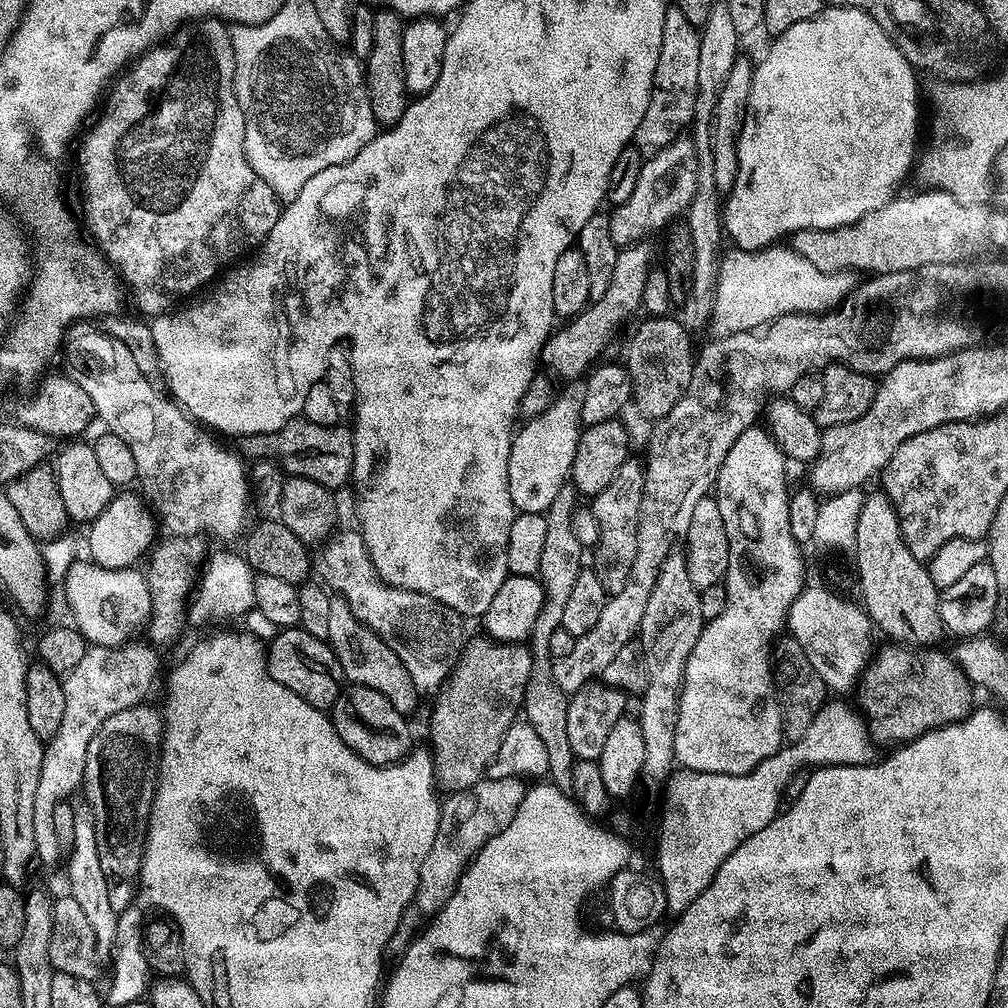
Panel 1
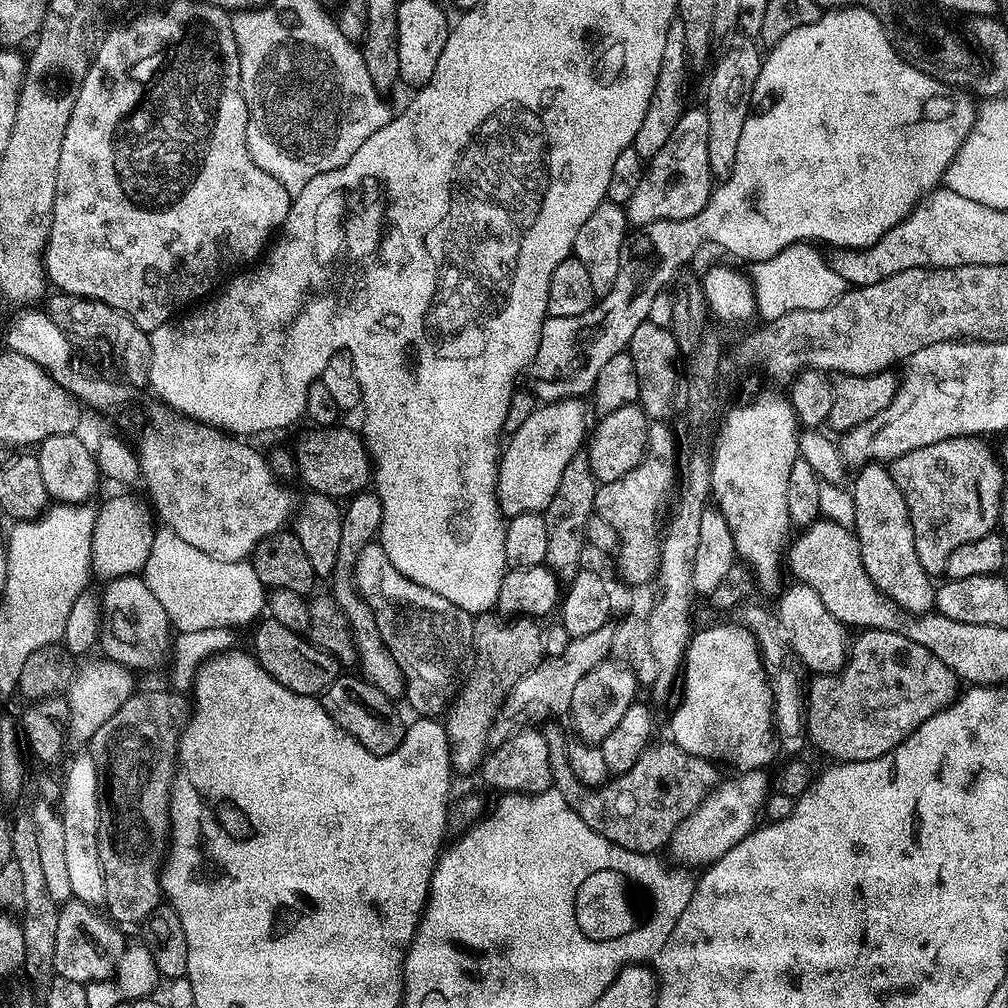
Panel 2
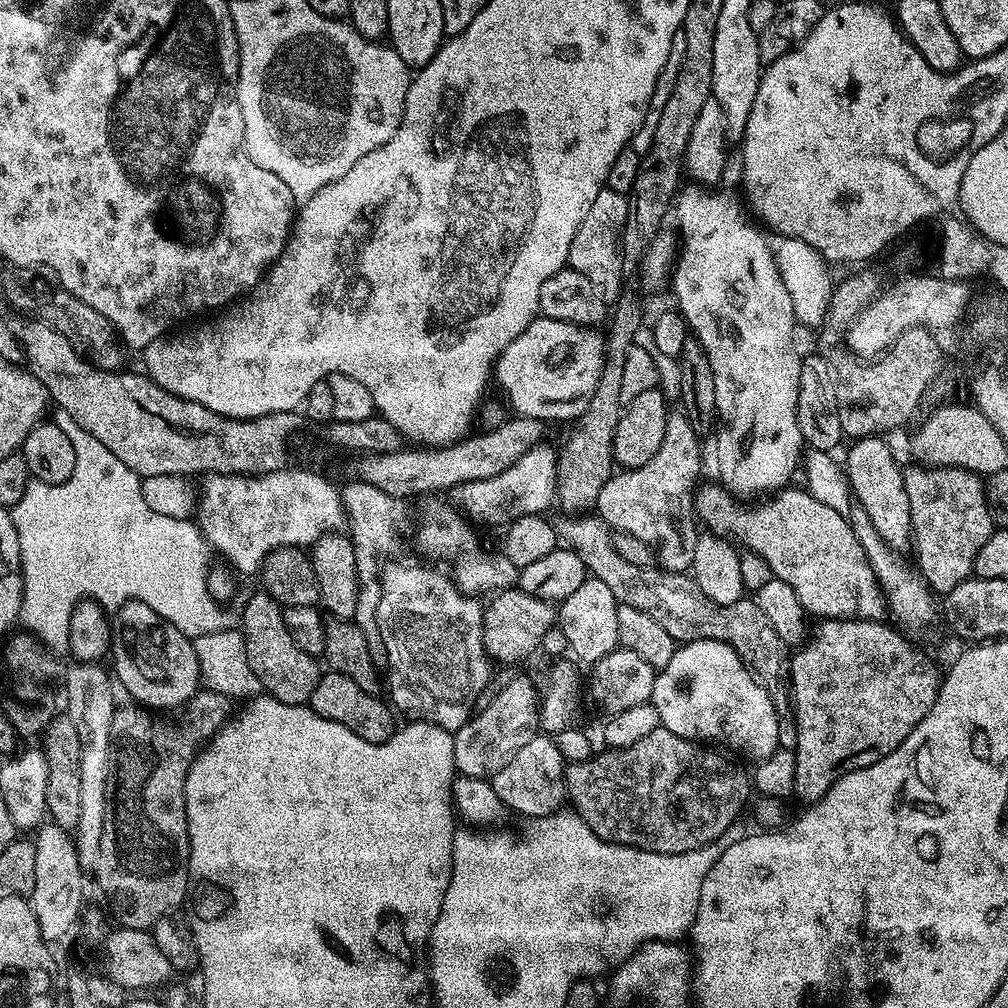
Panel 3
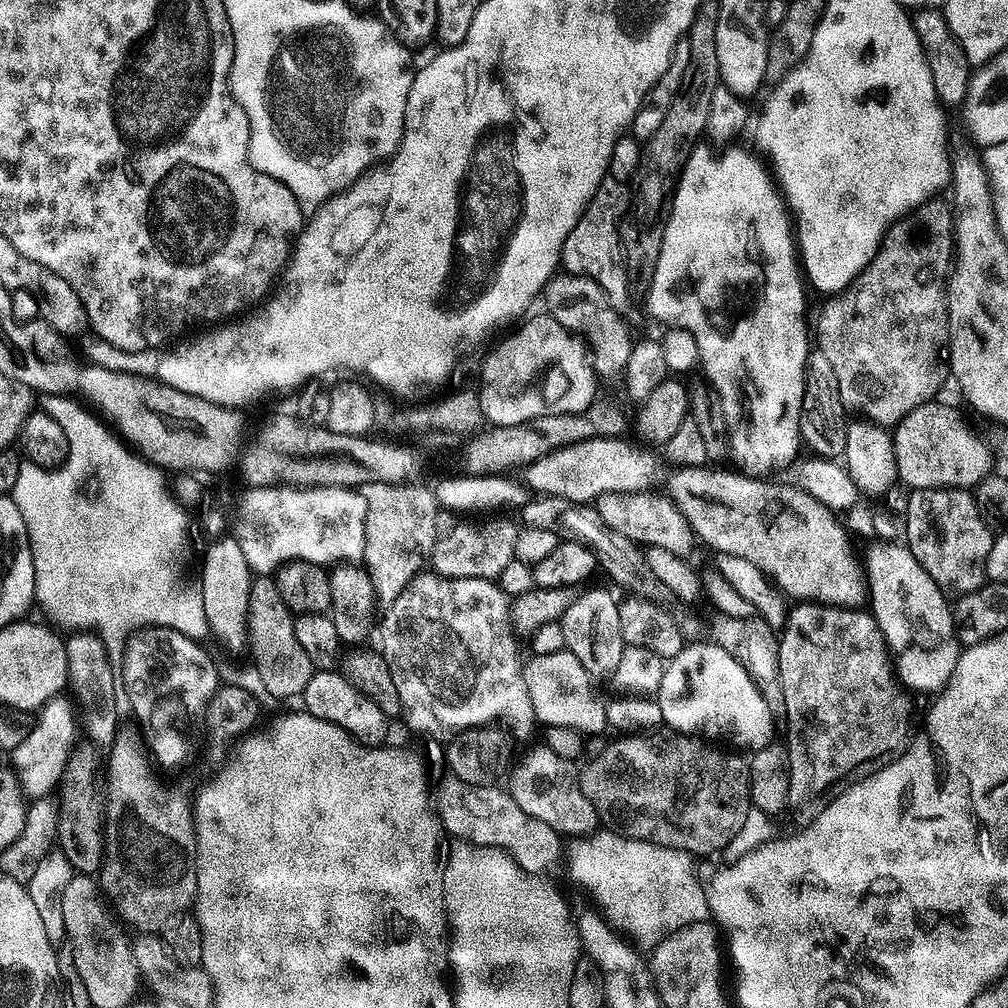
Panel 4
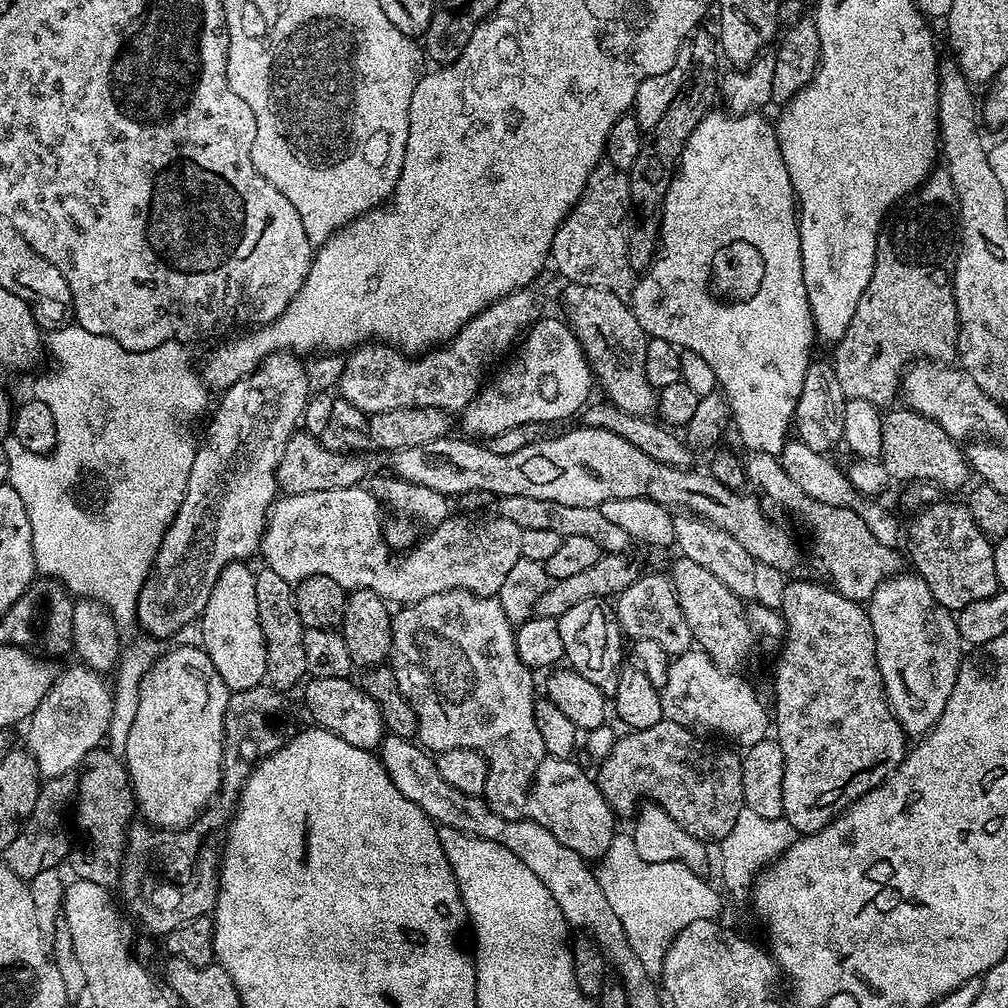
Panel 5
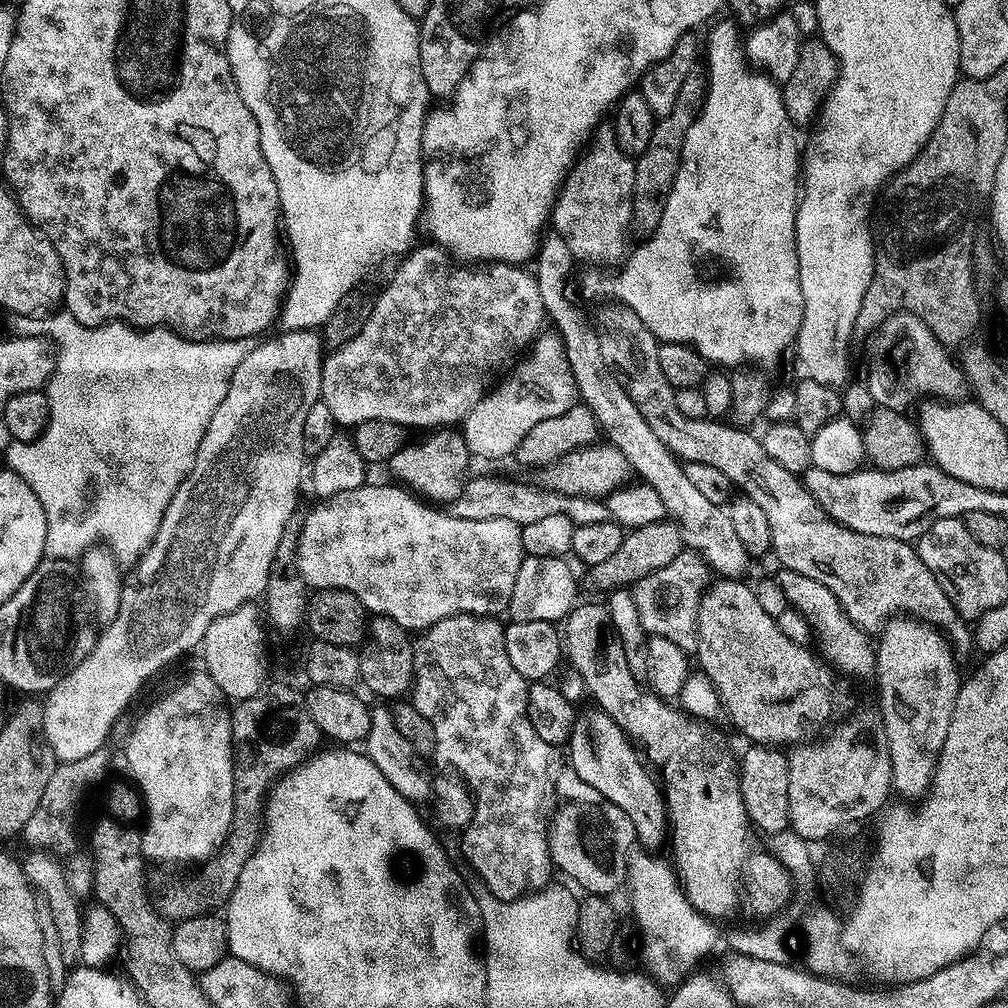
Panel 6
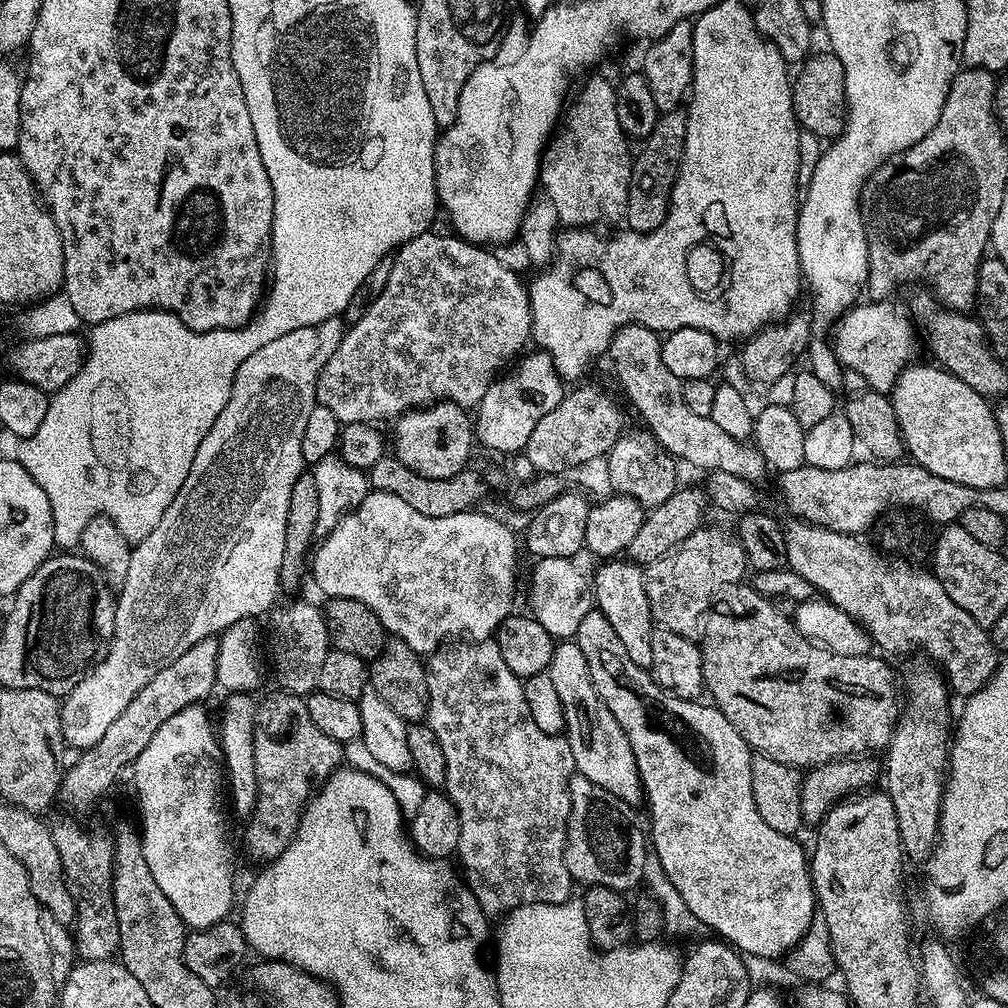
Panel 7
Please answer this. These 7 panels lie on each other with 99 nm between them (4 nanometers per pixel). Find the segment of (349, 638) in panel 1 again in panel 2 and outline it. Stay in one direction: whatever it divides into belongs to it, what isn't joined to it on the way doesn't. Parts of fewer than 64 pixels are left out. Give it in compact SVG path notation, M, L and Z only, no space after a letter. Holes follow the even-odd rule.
M372 490L358 492L343 505L340 517L342 518L342 538L338 541L338 562L334 564L330 577L330 583L332 583L330 594L336 599L338 606L342 606L346 614L346 622L350 622L350 630L356 643L356 664L359 675L378 690L382 690L382 694L393 698L403 697L404 675L402 670L398 662L394 662L386 642L382 642L382 634L378 634L378 622L374 622L374 610L370 610L370 606L356 588L358 558L364 547L377 539L380 531L382 522L380 499Z

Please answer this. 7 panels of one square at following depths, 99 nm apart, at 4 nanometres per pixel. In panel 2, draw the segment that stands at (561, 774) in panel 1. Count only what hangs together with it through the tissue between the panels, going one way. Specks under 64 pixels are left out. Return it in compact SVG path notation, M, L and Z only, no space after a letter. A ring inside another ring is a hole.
M580 450L570 458L566 470L559 479L558 490L550 499L548 508L542 515L546 522L546 558L544 563L555 573L557 580L570 582L581 571L586 541L586 522L590 522L596 510L596 490L598 482L590 468L587 451ZM548 722L542 731L546 738L546 746L550 750L550 770L552 771L552 787L566 798L568 808L590 826L602 838L612 844L625 847L626 850L659 853L660 847L671 841L678 826L704 799L712 793L718 783L717 765L701 756L691 756L674 742L668 744L649 743L644 753L619 777L620 788L613 782L598 785L584 784L574 778L574 770L570 770L568 761L568 744L564 740L564 732L559 723ZM620 792L620 804L616 804L616 795Z

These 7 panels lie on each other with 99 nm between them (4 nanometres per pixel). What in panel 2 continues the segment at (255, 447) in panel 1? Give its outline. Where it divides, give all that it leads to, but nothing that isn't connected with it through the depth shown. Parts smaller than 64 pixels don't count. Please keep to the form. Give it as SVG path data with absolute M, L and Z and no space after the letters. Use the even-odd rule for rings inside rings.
M333 426L331 428L320 428L319 430L312 430L308 437L301 442L300 445L295 445L294 451L296 454L296 467L298 469L299 479L304 479L304 484L308 487L308 490L311 490L317 496L331 496L333 498L351 498L356 495L358 492L365 491L373 483L374 480L374 461L371 456L368 454L368 449L365 445L363 435L359 431L351 432L348 428L340 428L341 426Z

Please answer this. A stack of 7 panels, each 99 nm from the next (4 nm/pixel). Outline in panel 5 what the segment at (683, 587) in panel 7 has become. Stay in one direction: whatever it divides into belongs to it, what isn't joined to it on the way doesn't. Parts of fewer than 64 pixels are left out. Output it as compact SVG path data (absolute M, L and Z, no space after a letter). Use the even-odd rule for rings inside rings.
M656 572L650 573L649 576L637 575L634 583L626 586L626 590L622 590L619 596L615 597L614 607L621 633L629 641L658 642L658 646L662 646L662 650L666 650L672 658L693 651L692 631L686 622L686 614L682 614L682 606L678 602L671 575L659 576Z

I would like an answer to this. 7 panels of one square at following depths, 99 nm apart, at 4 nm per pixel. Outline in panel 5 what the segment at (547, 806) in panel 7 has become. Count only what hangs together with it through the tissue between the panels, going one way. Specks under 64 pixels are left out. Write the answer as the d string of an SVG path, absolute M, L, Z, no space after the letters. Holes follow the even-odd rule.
M459 588L442 594L430 594L413 604L405 604L392 617L392 650L390 653L390 667L396 674L398 690L414 706L416 717L420 723L418 740L429 753L439 754L455 748L473 748L488 761L488 773L486 774L486 786L482 793L482 799L498 814L507 820L519 820L525 815L528 807L528 789L532 787L532 779L538 770L538 766L544 761L545 751L542 746L542 734L538 734L538 726L534 718L534 706L538 699L538 693L532 689L533 669L527 668L518 658L516 653L516 634L514 624L508 620L506 611L503 610L496 596L479 596L473 592L467 592Z

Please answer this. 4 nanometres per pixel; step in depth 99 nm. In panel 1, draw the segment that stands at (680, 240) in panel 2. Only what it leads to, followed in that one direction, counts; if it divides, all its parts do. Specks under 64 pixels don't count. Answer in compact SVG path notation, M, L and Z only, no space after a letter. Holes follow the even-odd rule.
M651 239L637 240L635 244L623 245L616 253L614 274L610 286L602 298L592 300L583 312L571 317L565 328L557 327L540 352L539 363L549 368L557 380L569 382L581 379L601 359L600 355L608 348L608 343L620 332L620 327L642 308L642 294L646 290L646 280L654 271L652 263L656 260L656 248Z

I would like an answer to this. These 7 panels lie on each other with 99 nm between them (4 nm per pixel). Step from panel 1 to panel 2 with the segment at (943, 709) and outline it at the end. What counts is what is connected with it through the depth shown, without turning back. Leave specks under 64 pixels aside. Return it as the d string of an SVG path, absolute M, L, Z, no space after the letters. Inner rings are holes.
M869 628L861 631L860 636L851 641L847 650L847 655L843 667L835 672L825 672L816 674L808 680L806 684L806 707L804 710L803 727L806 729L806 740L809 745L816 747L824 756L829 756L829 761L839 762L841 764L849 764L850 762L866 762L873 760L879 756L885 756L887 752L892 752L899 744L904 743L905 738L914 730L918 730L918 726L922 726L922 722L926 722L930 718L934 718L934 714L938 714L943 708L948 707L958 695L958 678L950 670L950 666L946 666L946 662L942 662L942 658L934 658L934 654L930 654L930 650L926 650L926 646L918 646L918 642L910 642L910 638L906 638L902 634L894 634L886 630L874 630Z

